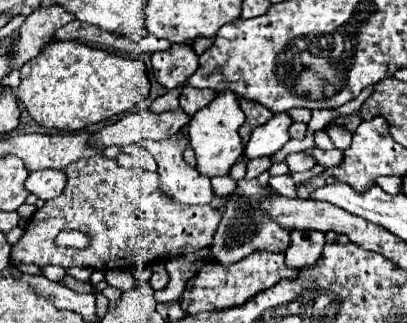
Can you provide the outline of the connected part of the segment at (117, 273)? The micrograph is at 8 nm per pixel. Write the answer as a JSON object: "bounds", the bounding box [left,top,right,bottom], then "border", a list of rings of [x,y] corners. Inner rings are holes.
{"bounds":[105,270,135,291],"border":[[[107,270],[105,279],[110,286],[121,291],[130,290],[135,286],[134,278],[129,270]]]}

